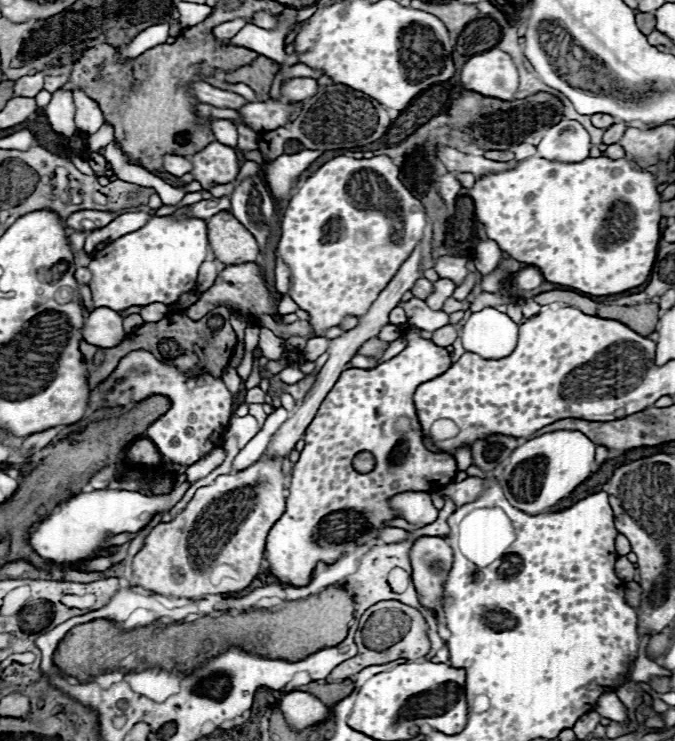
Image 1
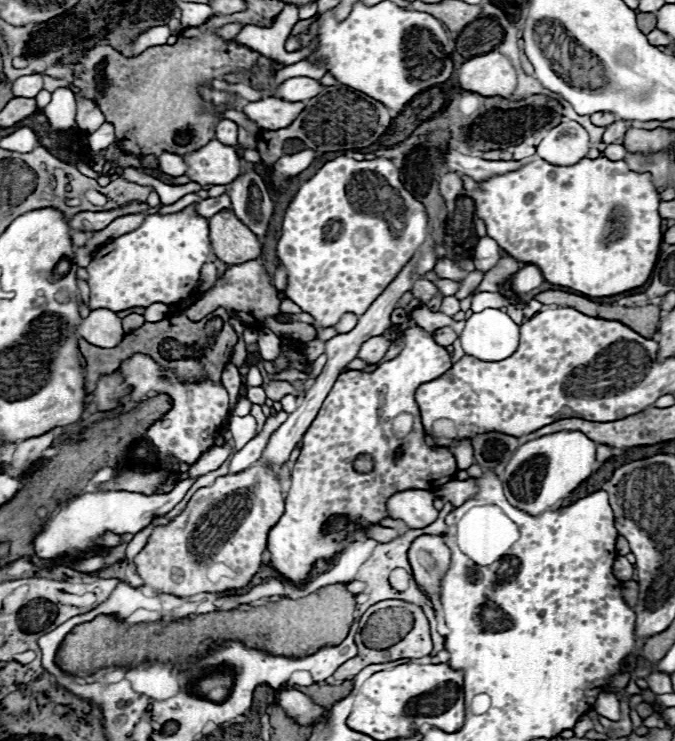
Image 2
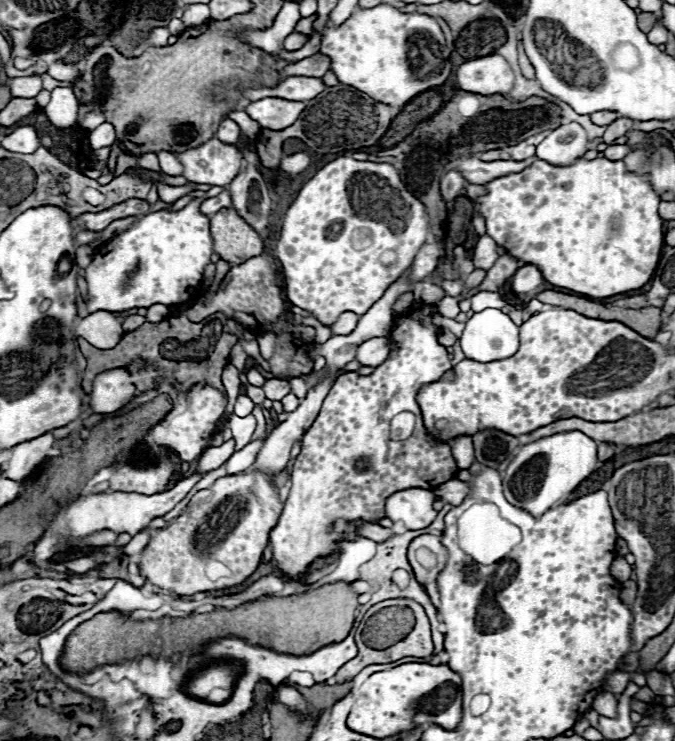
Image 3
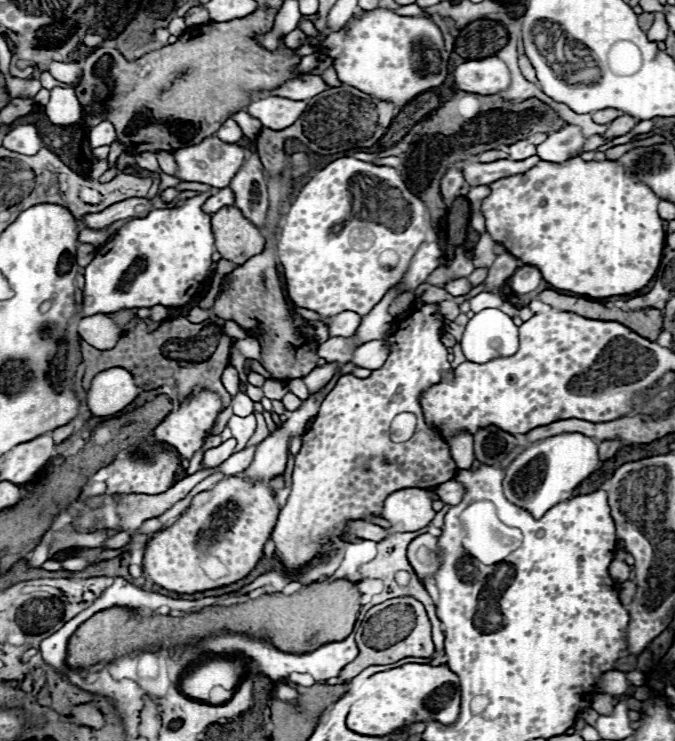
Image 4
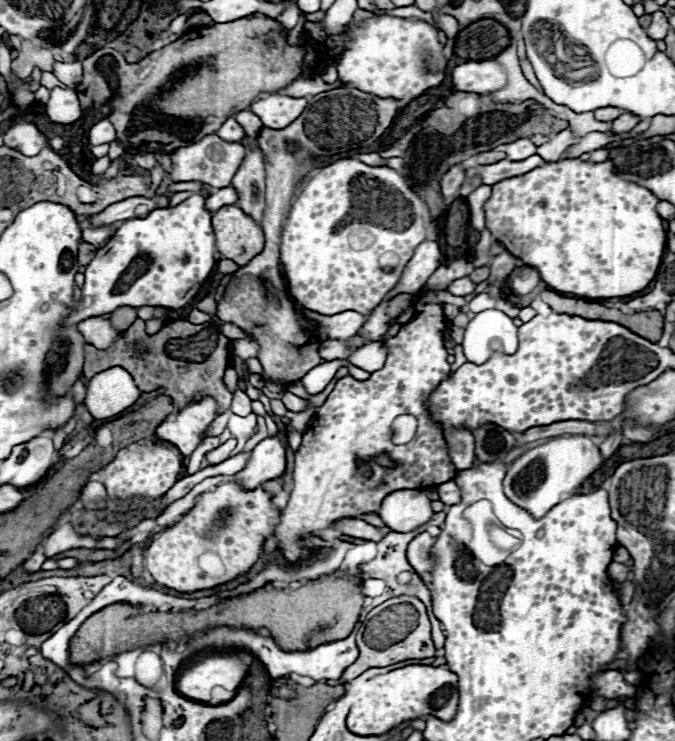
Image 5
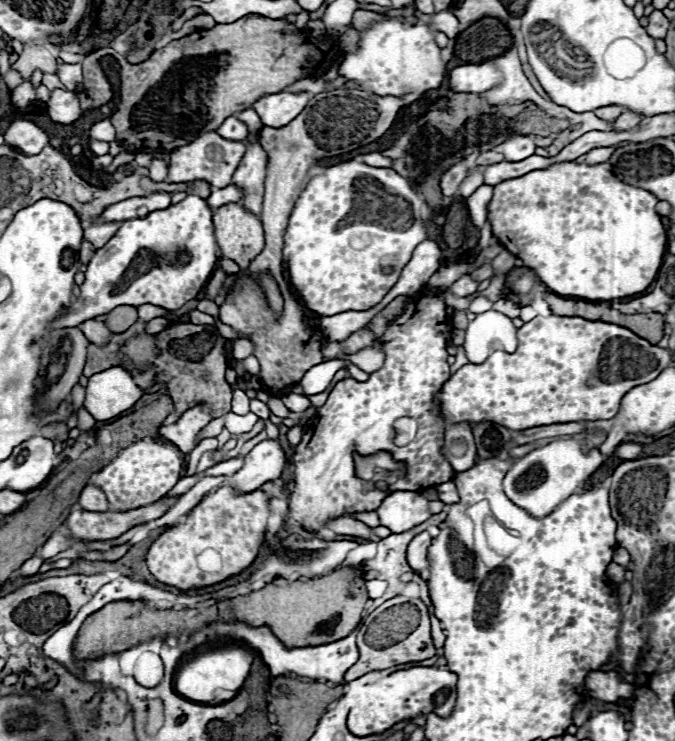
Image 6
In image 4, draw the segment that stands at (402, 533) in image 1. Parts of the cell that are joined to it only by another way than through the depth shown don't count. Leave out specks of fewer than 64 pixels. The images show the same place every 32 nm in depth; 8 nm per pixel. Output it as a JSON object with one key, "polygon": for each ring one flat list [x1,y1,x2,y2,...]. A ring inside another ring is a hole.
{"polygon":[[350,520,348,532,356,534,358,538,366,538,366,540,374,540,374,542,380,542,380,540,384,540,384,536,390,534,390,530,370,524,370,522,364,522,364,520]]}

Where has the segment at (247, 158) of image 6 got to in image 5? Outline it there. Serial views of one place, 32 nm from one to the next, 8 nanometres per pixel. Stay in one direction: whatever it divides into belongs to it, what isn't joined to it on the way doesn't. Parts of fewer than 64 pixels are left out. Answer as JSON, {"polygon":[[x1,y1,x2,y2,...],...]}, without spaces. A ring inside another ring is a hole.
{"polygon":[[252,148,232,178,232,188,238,192,238,206,252,216,258,224,262,222,266,208,266,184,264,184,264,160,258,148]]}

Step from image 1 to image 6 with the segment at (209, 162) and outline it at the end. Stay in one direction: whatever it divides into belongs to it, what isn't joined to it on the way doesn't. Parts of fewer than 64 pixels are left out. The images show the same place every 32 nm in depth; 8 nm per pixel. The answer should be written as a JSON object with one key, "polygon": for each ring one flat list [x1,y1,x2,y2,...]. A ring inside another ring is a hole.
{"polygon":[[216,132,202,134,194,142,172,150,170,154,170,168,166,182,192,182,192,180,208,180,214,188,226,188,232,184,232,174,238,168,246,146,242,142,230,142,220,138]]}

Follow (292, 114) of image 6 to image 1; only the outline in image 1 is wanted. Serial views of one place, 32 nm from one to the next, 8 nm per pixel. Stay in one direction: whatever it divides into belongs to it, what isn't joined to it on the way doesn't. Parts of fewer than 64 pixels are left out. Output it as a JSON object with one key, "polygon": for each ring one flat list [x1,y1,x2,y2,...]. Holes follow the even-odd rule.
{"polygon":[[250,102,238,110,240,122,256,132,268,132,272,128,284,126,288,122,292,108,284,102]]}

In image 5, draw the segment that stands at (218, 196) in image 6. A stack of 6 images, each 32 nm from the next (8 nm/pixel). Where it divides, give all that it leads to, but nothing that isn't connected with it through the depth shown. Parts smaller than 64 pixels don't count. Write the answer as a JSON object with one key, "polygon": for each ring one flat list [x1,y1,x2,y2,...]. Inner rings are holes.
{"polygon":[[226,186,226,188,220,188,220,190,216,190,214,194,210,194,206,198,206,208,208,208,208,212,216,212,222,206,236,204,236,200,238,200,236,190,232,186]]}

